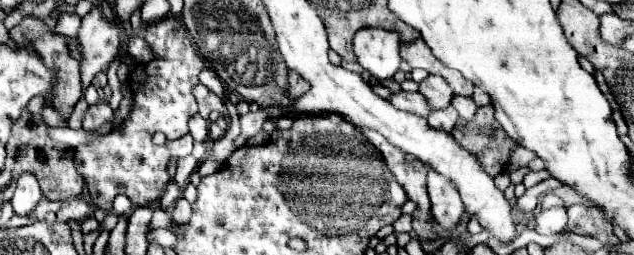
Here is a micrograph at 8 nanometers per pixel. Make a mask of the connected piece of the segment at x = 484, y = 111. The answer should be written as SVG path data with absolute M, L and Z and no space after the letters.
M491 104L479 107L472 121L459 119L452 135L459 144L477 155L484 170L492 178L504 171L503 169L506 168L510 153L517 146L520 146L517 141L507 136L501 125L496 121L494 108Z

